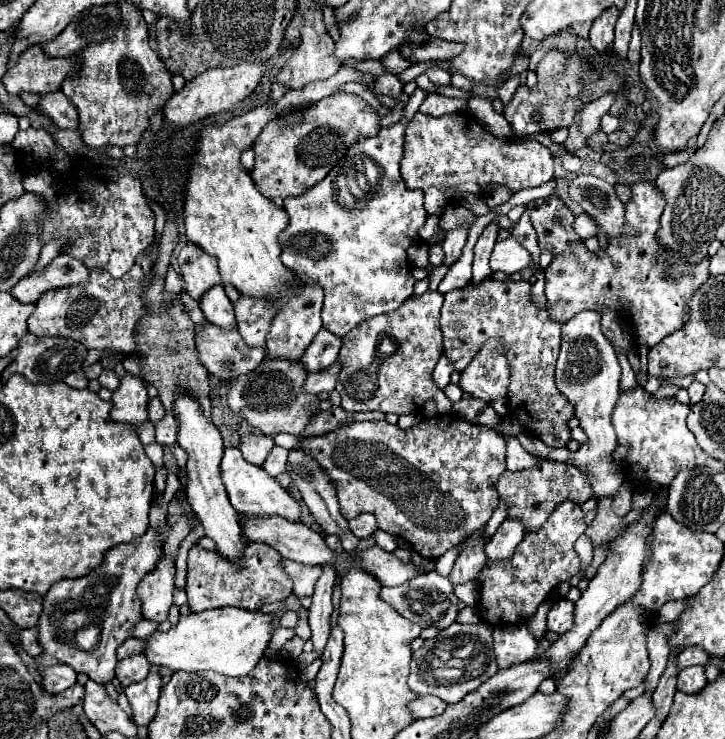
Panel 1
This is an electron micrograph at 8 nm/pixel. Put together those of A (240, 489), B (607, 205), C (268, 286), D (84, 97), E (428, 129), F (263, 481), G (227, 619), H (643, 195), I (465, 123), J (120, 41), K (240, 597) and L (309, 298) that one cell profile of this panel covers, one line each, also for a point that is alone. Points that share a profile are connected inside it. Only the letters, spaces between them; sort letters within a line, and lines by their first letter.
A F
B
C L
D J
E I
G
H
K

